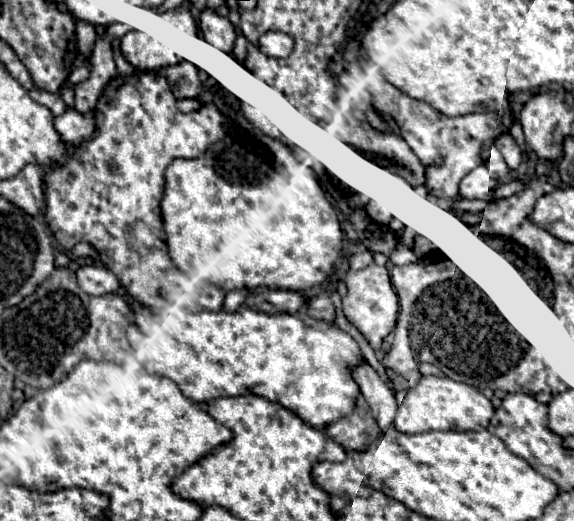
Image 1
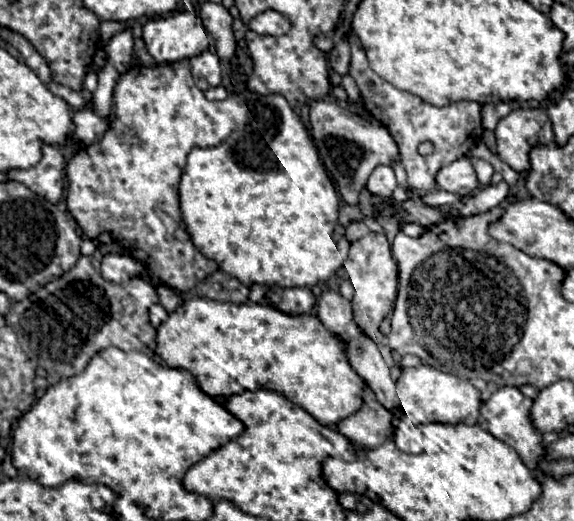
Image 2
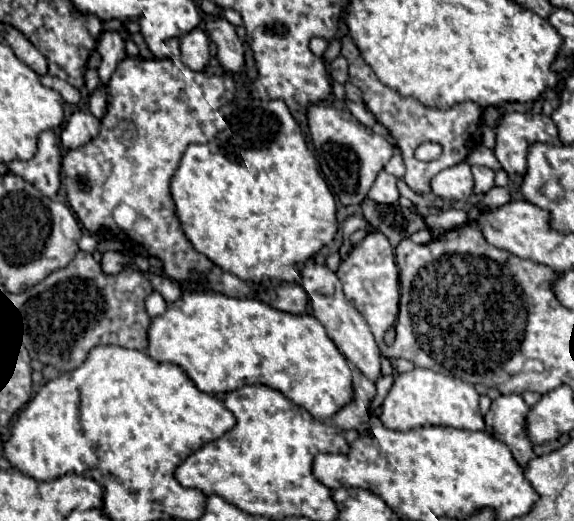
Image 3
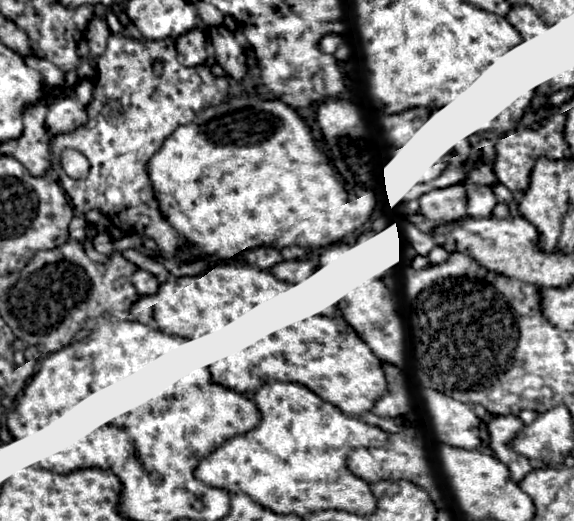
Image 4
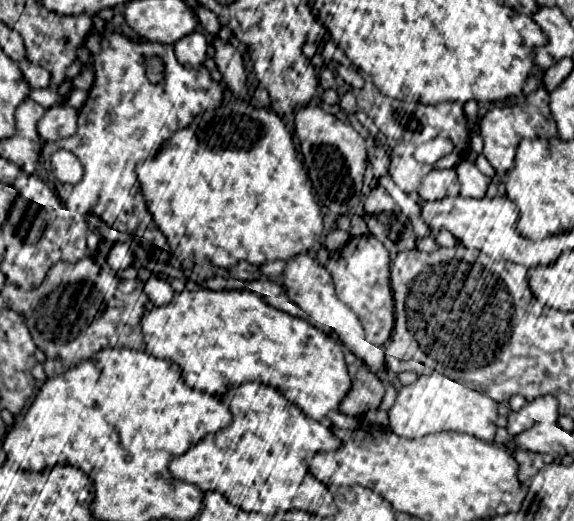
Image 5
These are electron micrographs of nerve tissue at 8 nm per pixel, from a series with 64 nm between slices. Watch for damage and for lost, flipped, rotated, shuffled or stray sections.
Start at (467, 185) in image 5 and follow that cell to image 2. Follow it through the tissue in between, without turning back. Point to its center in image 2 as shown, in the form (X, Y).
(485, 171)

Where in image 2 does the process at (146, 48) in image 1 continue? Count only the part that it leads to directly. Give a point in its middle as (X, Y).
(172, 40)

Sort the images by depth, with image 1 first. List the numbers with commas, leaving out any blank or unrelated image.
1, 2, 3, 4, 5

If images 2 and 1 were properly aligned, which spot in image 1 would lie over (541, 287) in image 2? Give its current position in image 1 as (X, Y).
(568, 271)

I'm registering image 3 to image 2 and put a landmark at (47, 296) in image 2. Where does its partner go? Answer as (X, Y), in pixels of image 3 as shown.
(45, 291)

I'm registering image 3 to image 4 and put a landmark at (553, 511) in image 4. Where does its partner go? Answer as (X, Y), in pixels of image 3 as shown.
(549, 496)

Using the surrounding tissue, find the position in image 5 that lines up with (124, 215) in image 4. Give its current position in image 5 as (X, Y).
(119, 220)

